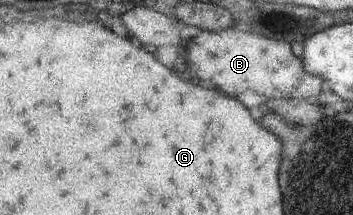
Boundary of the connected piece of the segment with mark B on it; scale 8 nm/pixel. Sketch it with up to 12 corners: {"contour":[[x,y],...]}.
{"contour":[[194,30],[188,64],[222,92],[313,100],[288,43]]}

